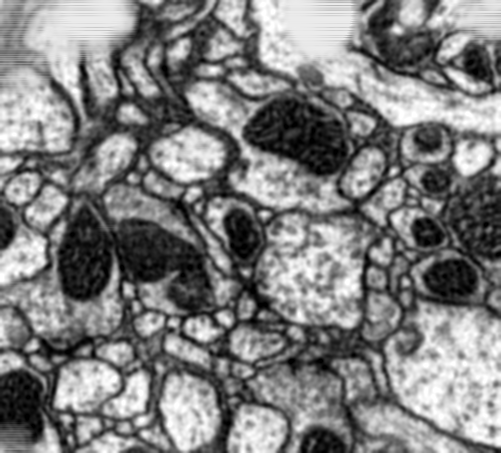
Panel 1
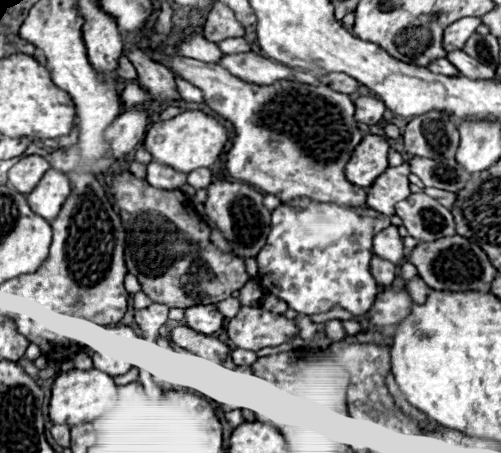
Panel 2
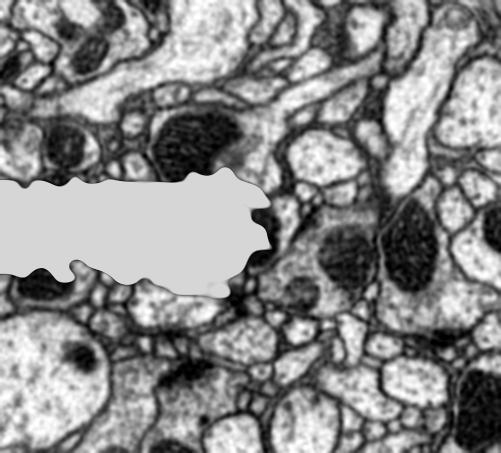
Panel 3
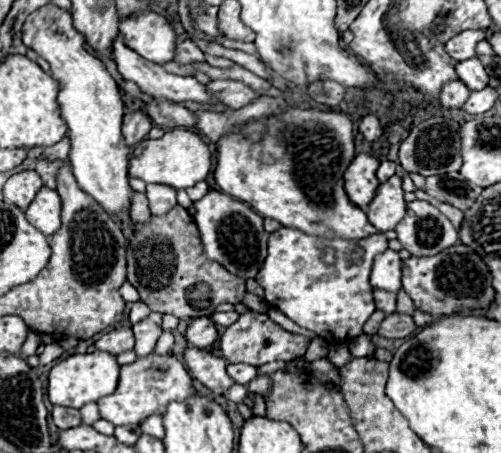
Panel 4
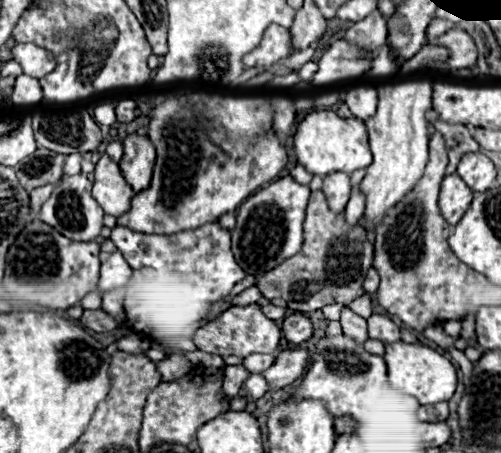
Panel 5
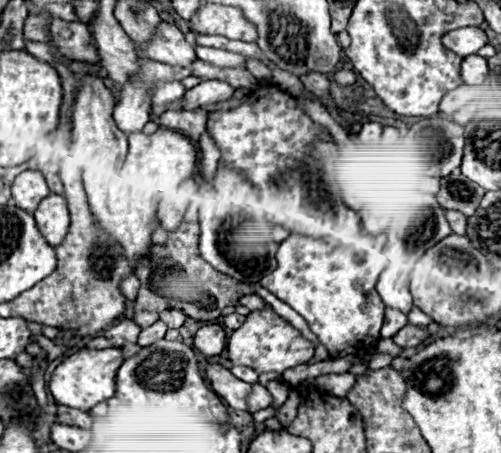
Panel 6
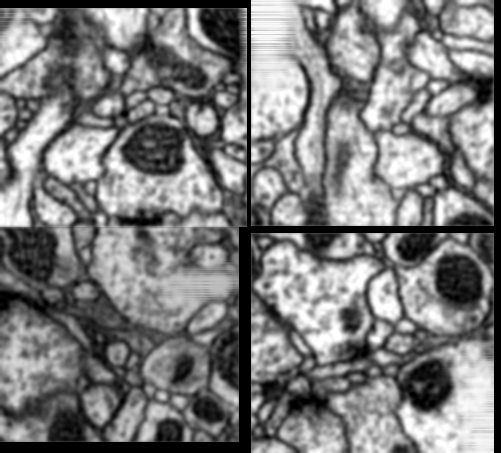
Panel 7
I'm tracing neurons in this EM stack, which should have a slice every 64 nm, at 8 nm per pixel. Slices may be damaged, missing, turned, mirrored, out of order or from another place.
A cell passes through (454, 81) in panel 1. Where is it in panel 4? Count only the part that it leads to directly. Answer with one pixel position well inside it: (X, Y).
(472, 73)

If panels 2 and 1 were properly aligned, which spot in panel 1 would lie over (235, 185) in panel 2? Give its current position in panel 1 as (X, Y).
(231, 200)

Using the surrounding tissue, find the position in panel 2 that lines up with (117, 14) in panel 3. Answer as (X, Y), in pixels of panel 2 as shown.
(387, 1)

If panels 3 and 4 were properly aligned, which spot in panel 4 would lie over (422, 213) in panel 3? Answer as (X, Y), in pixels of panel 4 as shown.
(78, 213)

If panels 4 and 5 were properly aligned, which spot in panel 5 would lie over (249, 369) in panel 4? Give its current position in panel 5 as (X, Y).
(250, 360)

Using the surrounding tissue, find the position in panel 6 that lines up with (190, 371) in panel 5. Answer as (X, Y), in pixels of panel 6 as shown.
(315, 384)

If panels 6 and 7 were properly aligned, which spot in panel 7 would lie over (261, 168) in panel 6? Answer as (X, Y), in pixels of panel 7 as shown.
(4, 385)

